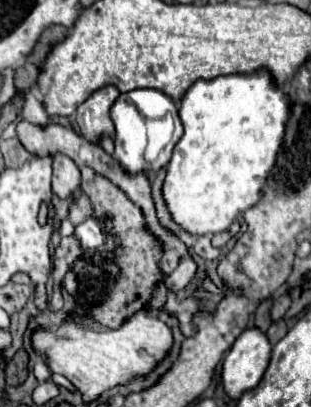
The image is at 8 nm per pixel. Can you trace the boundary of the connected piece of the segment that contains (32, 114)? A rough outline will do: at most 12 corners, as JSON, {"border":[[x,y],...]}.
{"border":[[33,93],[25,95],[21,117],[33,125],[47,125],[43,103]]}

